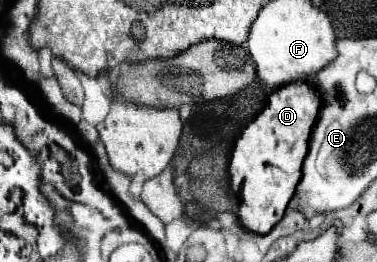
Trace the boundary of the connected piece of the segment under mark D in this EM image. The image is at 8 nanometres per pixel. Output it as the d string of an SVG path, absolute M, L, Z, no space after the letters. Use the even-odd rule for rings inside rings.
M292 82L270 94L266 108L242 128L230 152L230 186L238 198L238 224L254 234L266 234L282 218L308 154L308 138L322 106L320 94L308 82Z

